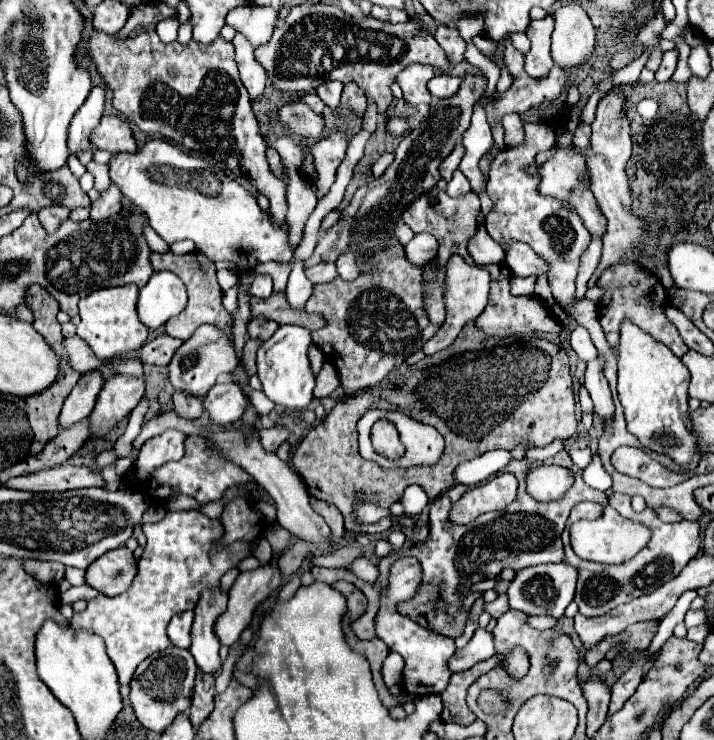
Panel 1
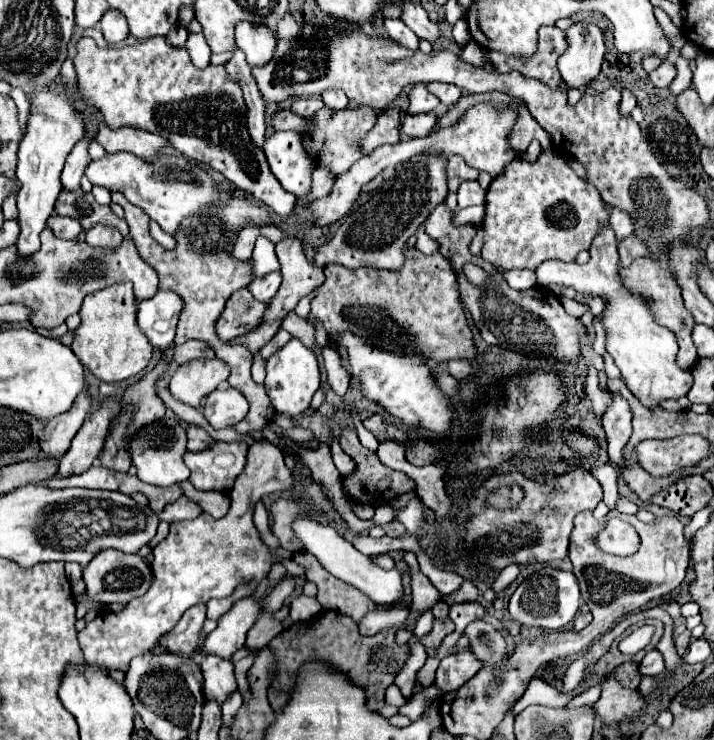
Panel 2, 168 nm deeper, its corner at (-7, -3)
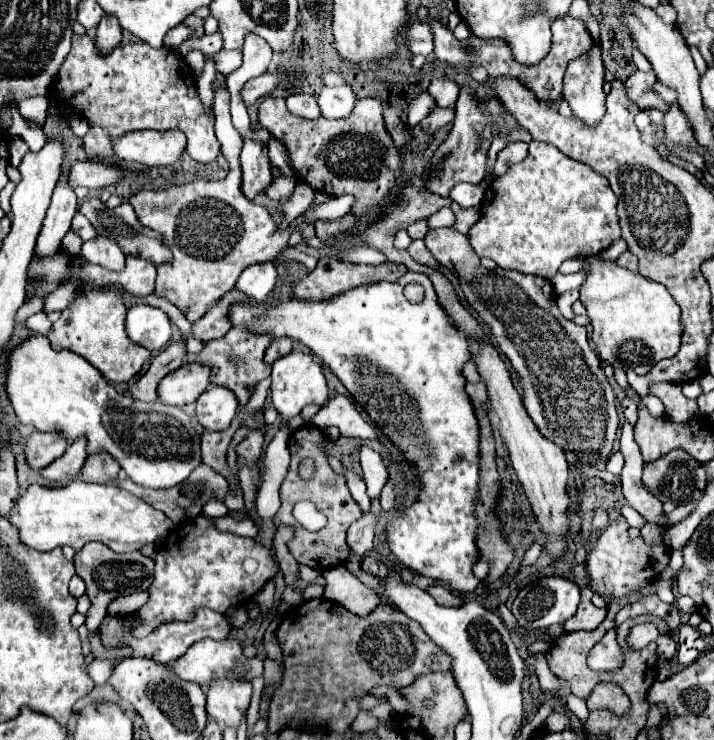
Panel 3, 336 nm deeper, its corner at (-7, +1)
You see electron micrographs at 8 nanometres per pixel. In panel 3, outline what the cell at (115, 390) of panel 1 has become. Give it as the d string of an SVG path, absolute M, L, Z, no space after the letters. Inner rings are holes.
M76 439L76 443L70 443L70 447L66 449L66 453L60 459L56 459L54 463L50 463L48 467L42 469L42 475L50 483L56 483L56 485L68 483L80 473L86 457L88 457L88 453L86 453L84 439Z

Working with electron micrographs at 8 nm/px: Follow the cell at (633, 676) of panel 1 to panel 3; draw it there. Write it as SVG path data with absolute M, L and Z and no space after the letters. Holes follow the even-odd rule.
M662 635L656 643L658 643L658 649L656 649L658 661L666 661L666 659L672 659L672 657L674 657L674 653L676 653L676 643L674 643L672 637Z

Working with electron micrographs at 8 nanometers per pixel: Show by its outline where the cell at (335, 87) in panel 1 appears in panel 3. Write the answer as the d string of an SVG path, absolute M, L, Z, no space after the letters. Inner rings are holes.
M348 85L324 87L318 97L318 105L326 119L346 117L354 109L354 103L356 103L356 95L352 93L352 89Z

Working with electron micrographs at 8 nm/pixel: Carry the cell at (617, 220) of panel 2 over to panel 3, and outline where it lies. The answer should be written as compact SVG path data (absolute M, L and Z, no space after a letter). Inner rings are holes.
M618 239L618 241L612 243L606 251L602 251L602 255L604 255L606 259L610 259L610 261L616 261L618 255L620 255L624 249L626 249L626 241L624 241L624 239Z

